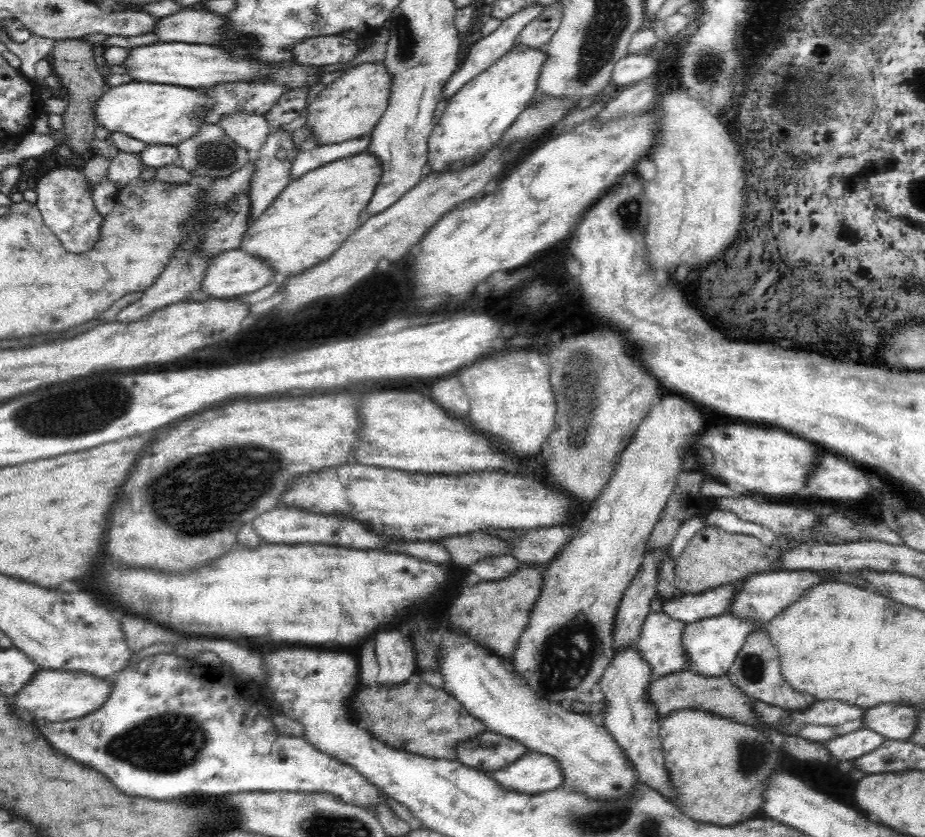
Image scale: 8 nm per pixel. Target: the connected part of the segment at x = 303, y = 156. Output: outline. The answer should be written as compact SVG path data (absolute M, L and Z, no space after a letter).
M372 132L366 133L361 137L349 138L342 142L318 144L314 148L297 152L294 155L295 159L290 163L289 182L298 180L306 172L316 170L316 168L326 166L326 164L336 160L368 151L370 142L372 142Z

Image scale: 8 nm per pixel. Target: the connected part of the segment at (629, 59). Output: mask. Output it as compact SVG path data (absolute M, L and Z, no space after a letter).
M642 53L627 55L618 60L611 72L611 82L618 88L636 84L648 79L656 70L656 59Z

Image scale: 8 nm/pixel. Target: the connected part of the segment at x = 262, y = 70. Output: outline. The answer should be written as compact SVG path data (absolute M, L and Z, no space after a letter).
M156 43L146 46L136 46L128 49L128 56L122 64L133 82L148 84L165 84L166 86L179 86L180 88L208 88L222 82L250 82L260 78L271 78L278 83L290 87L311 86L320 76L316 73L316 66L290 65L282 68L271 68L264 63L256 63L250 59L234 59L226 50L214 49L210 45L183 44L183 43Z

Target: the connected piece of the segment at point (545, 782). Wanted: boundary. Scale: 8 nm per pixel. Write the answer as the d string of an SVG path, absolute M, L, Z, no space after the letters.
M528 752L520 760L487 775L504 790L530 796L556 790L563 779L558 763L537 752Z

